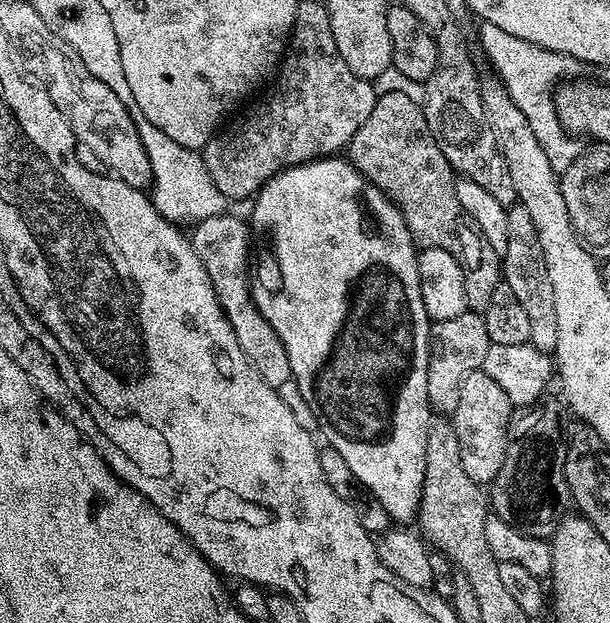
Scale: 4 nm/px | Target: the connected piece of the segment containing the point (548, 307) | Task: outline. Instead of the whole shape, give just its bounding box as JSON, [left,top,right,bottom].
[501,203,558,352]

